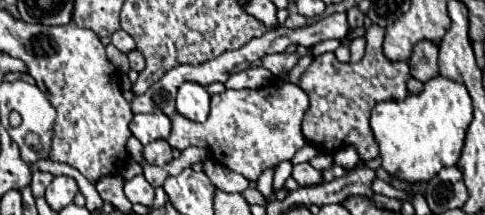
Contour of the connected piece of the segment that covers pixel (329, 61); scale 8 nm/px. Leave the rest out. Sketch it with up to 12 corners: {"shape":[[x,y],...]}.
{"shape":[[367,29],[359,63],[313,57],[305,139],[321,153],[355,145],[379,155],[369,125],[377,101],[405,97],[409,65]]}

